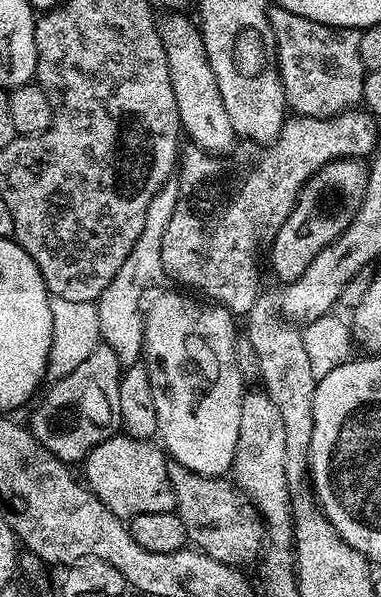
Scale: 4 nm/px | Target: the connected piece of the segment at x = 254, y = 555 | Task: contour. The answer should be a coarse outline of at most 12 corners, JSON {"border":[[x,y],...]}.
{"border":[[168,461],[188,543],[247,568],[265,550],[255,503],[226,477]]}

